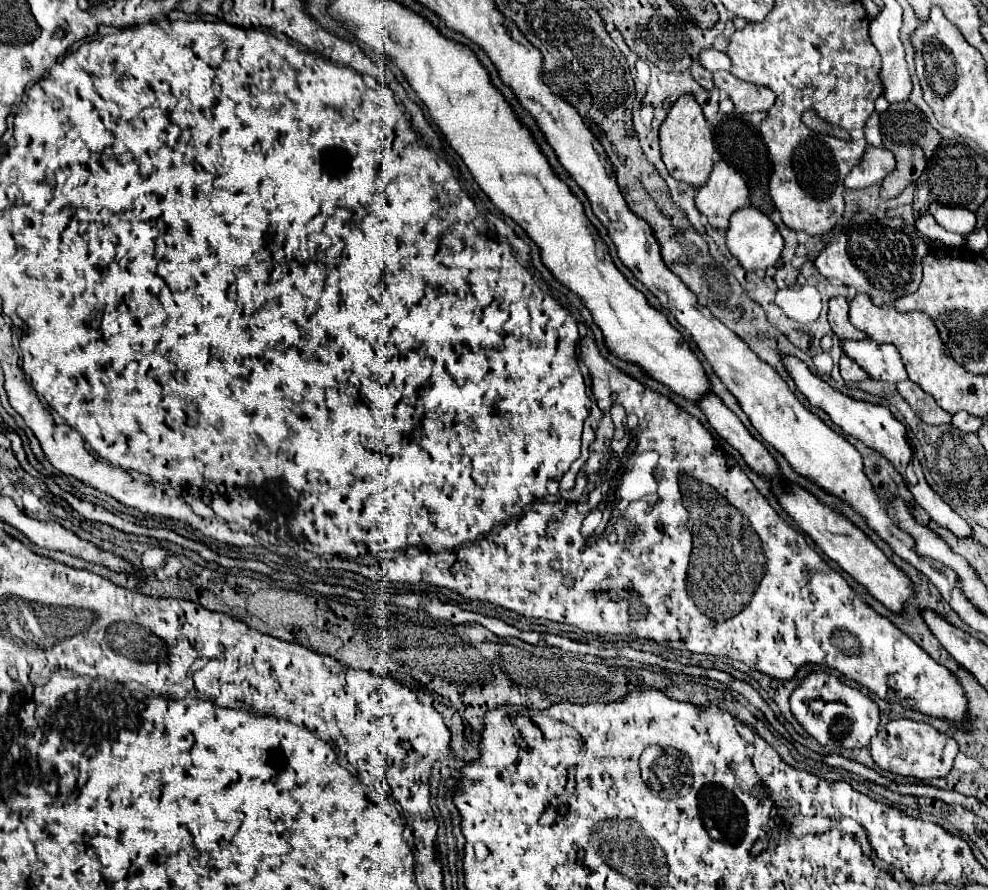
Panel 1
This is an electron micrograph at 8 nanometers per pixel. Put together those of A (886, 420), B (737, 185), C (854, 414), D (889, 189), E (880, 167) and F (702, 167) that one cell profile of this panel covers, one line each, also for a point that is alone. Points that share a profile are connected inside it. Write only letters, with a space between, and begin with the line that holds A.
A C
B
D
E
F

